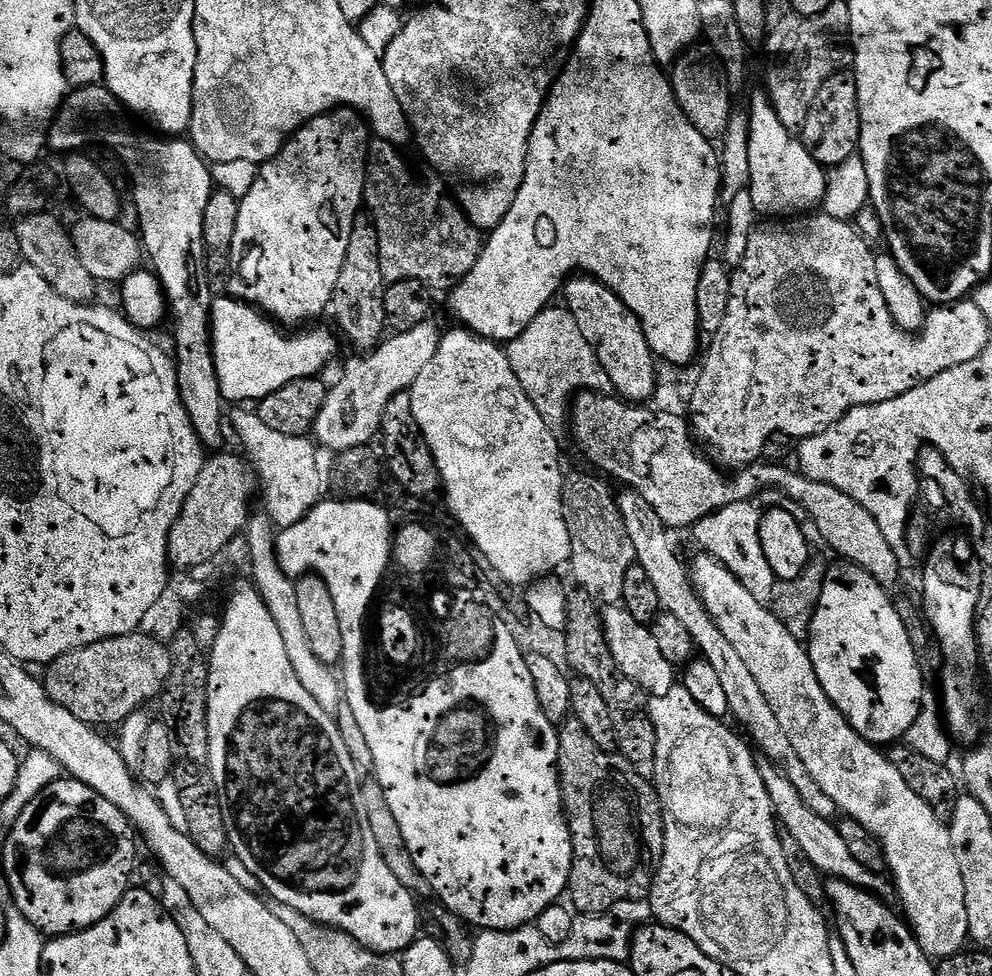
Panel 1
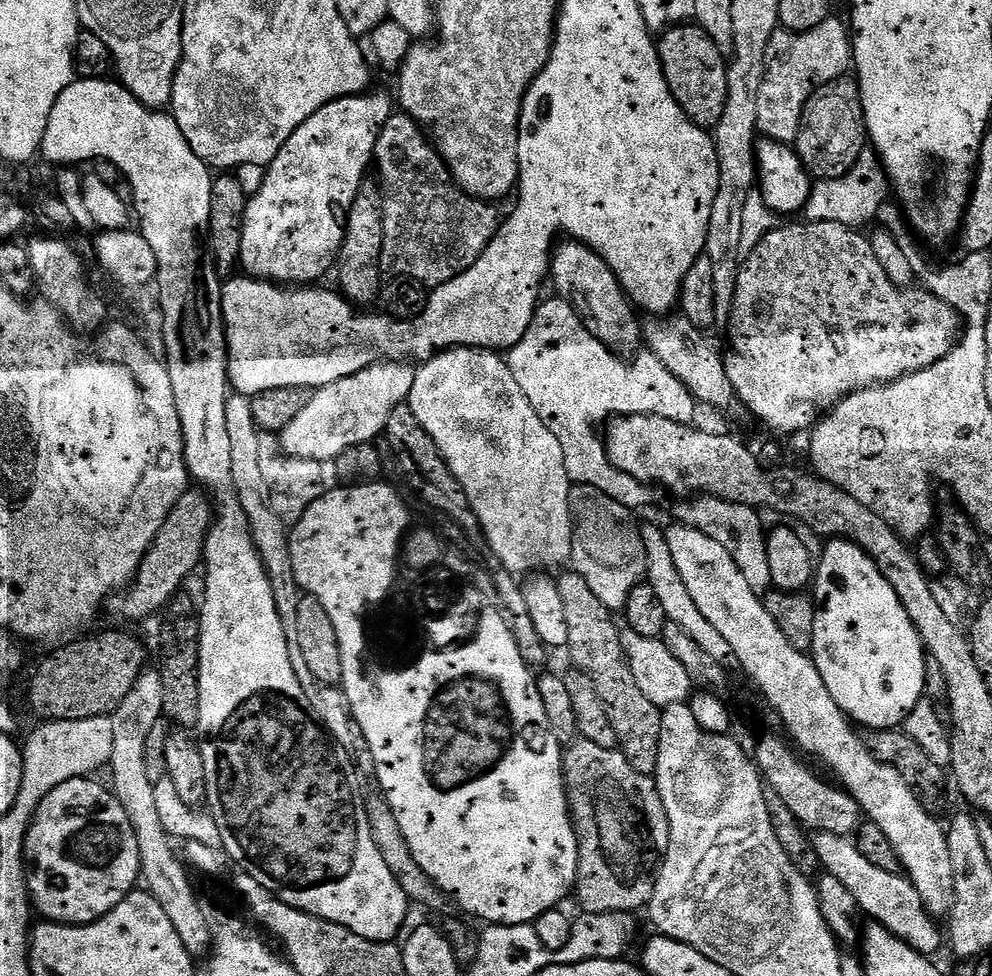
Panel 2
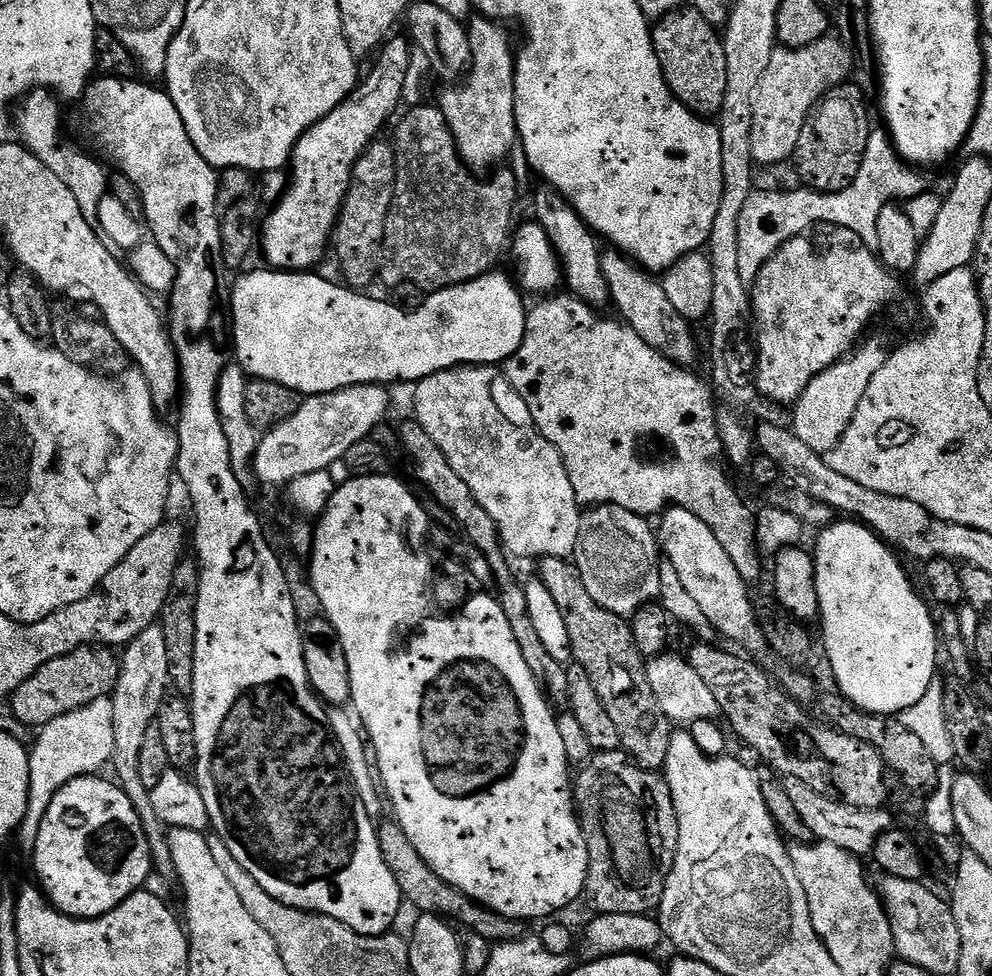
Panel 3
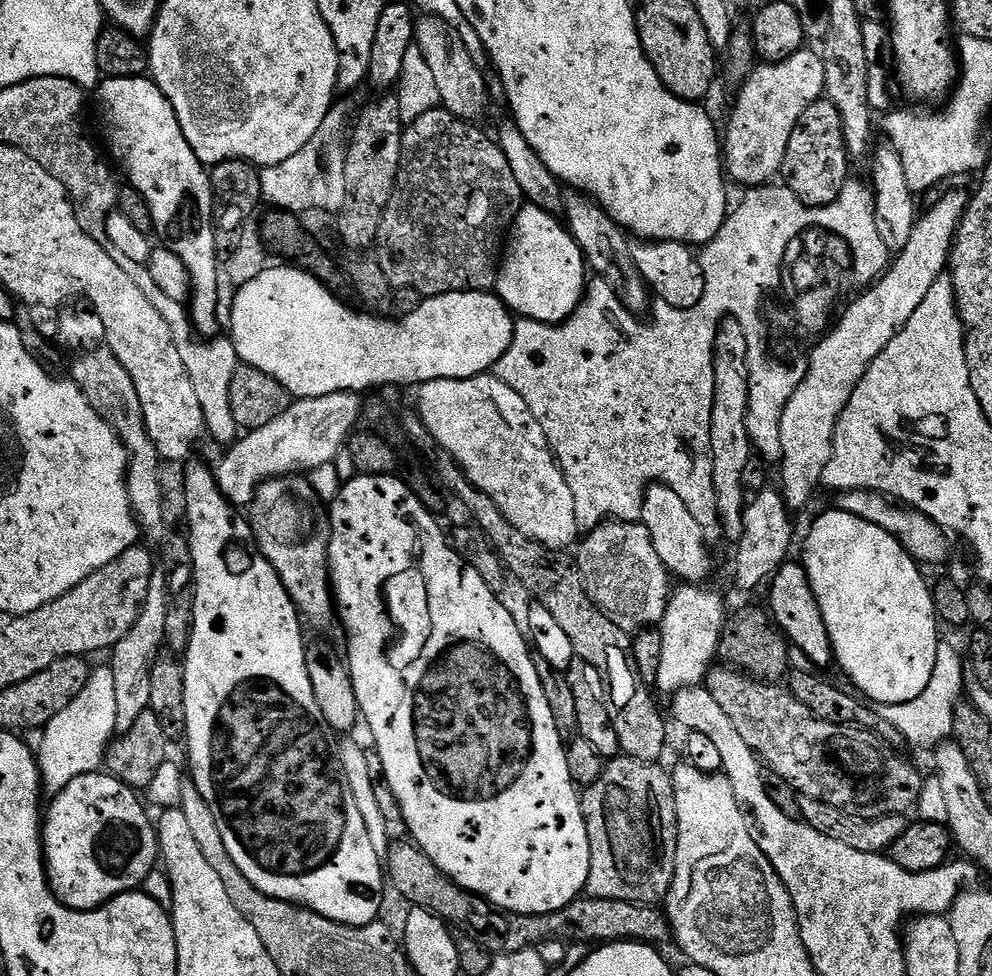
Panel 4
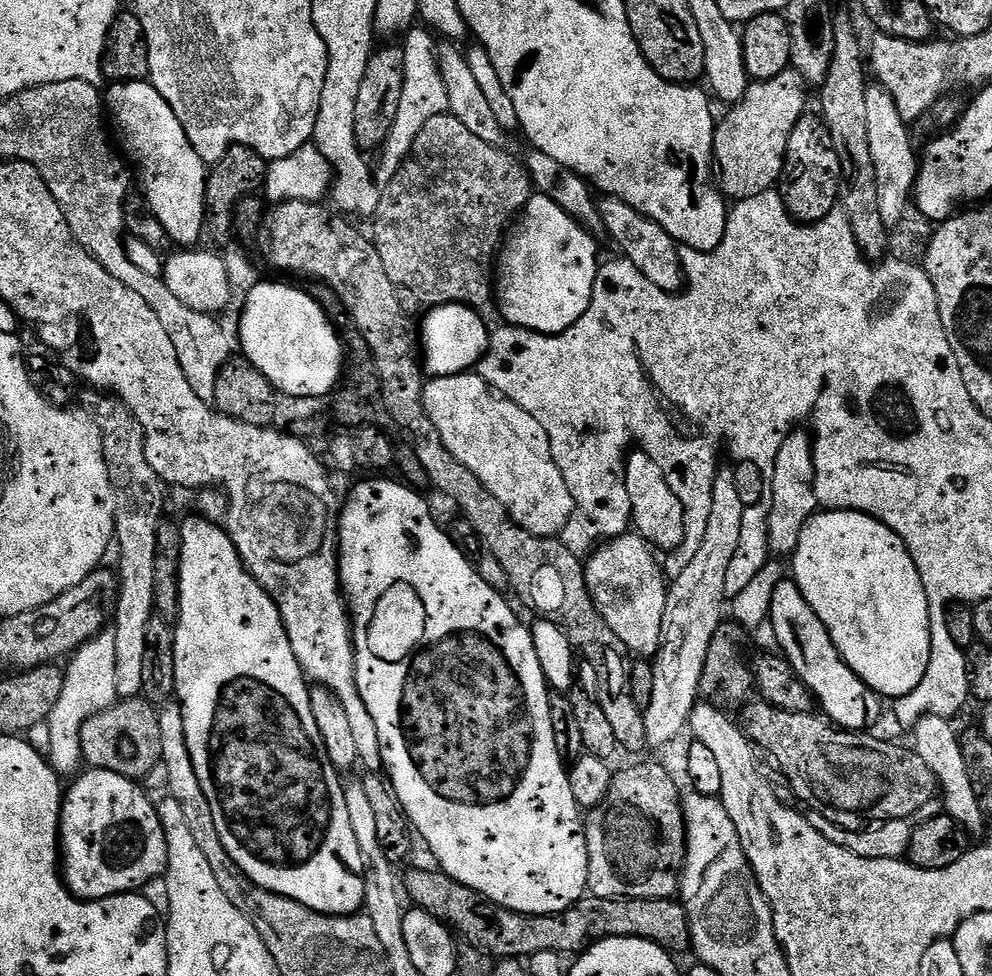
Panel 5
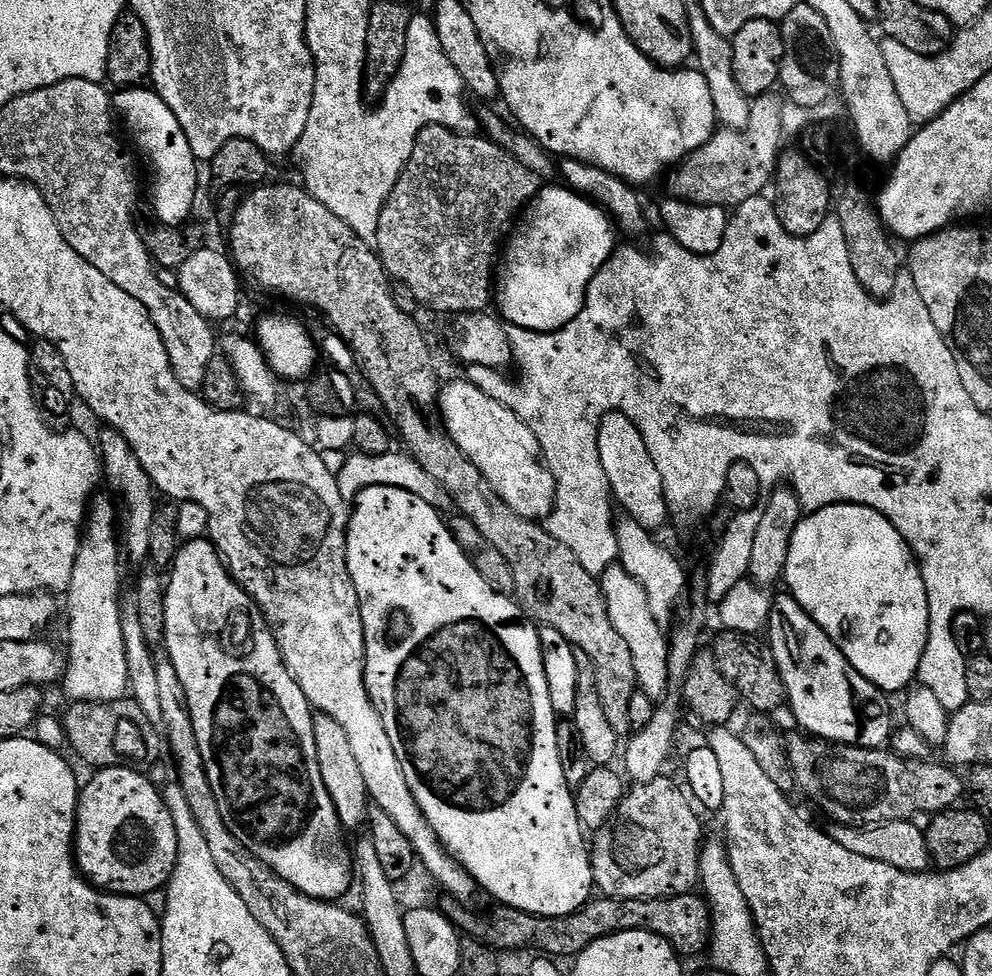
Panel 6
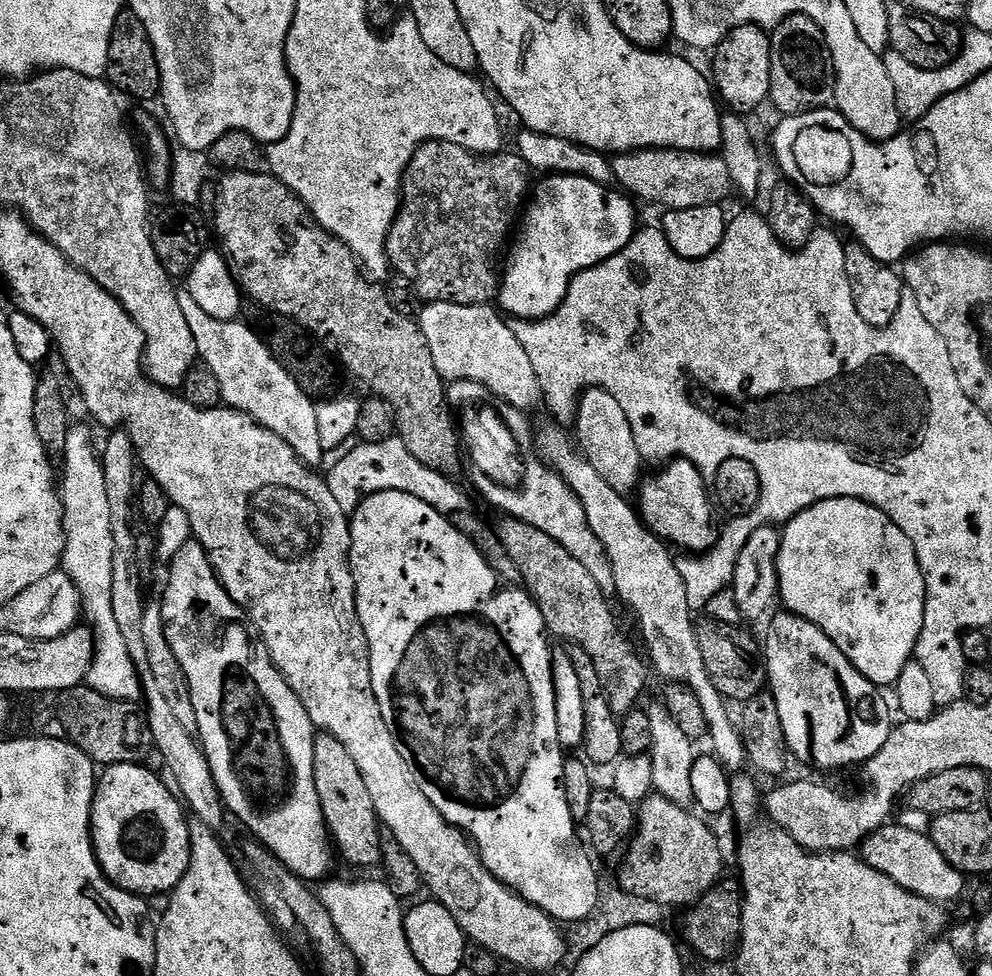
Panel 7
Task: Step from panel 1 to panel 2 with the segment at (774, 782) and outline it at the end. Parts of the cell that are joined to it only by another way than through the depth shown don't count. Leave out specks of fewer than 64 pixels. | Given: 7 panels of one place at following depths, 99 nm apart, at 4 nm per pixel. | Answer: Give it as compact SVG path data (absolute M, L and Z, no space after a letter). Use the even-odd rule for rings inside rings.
M817 832L811 837L814 850L820 859L820 867L827 875L838 878L850 894L854 894L857 907L861 913L869 917L869 921L880 924L890 934L894 934L906 946L918 950L922 955L932 958L939 950L940 943L946 940L945 933L938 925L937 917L931 916L922 902L922 894L912 885L907 875L890 870L881 870L879 866L873 866L867 858L861 854L855 839L838 834L826 834Z

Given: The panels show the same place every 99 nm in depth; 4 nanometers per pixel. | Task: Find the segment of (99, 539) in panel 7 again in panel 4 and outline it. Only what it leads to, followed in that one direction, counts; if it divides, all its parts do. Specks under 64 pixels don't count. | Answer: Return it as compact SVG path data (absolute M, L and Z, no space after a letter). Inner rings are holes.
M93 667L88 681L82 686L82 694L62 710L42 730L44 736L38 748L40 782L49 797L57 796L74 778L82 778L91 772L101 771L109 744L117 735L118 706L114 691L114 674L111 667Z

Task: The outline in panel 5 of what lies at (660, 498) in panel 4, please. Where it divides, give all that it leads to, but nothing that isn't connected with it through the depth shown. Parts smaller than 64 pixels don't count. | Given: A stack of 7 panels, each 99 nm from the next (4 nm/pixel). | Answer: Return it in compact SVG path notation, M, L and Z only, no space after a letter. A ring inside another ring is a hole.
M639 450L629 451L624 461L624 481L628 501L632 507L631 527L653 549L675 550L684 537L684 511L682 502L678 502L678 494L670 490L662 474L662 466L658 466L658 462L650 458L650 454Z

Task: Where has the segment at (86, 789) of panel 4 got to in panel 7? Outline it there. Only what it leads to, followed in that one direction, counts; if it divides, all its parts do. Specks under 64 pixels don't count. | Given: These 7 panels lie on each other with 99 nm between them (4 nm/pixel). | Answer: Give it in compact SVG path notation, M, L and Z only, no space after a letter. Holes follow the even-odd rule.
M113 764L103 769L102 775L99 777L96 785L96 796L92 799L92 849L96 851L96 861L100 864L100 869L104 871L110 883L115 884L117 888L132 892L141 898L149 898L148 896L160 896L171 894L178 886L178 882L182 882L182 878L186 874L189 866L189 819L186 817L183 805L178 801L177 795L173 789L159 775L150 773L143 768L142 764Z

